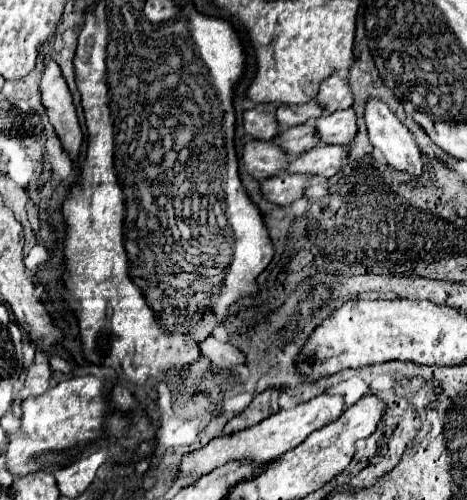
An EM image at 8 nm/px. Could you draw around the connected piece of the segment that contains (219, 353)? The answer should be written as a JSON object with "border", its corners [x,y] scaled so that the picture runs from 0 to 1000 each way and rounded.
{"border":[[[480,650],[463,656],[435,684],[426,684],[426,700],[456,724],[460,736],[486,740],[490,728],[525,724],[525,712],[490,686],[490,664]]]}

